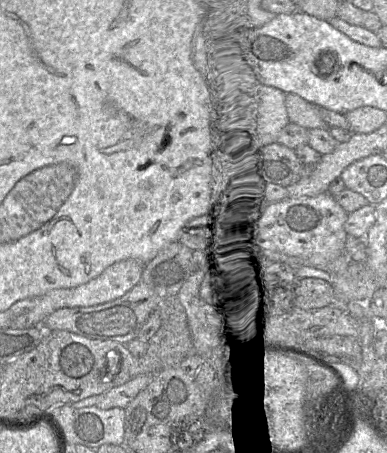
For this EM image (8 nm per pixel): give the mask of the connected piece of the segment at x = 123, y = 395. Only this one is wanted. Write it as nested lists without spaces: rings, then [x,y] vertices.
[[[140,374],[126,383],[113,387],[98,395],[100,400],[97,407],[100,409],[111,409],[115,407],[125,409],[129,403],[142,391],[152,380],[153,374]]]

